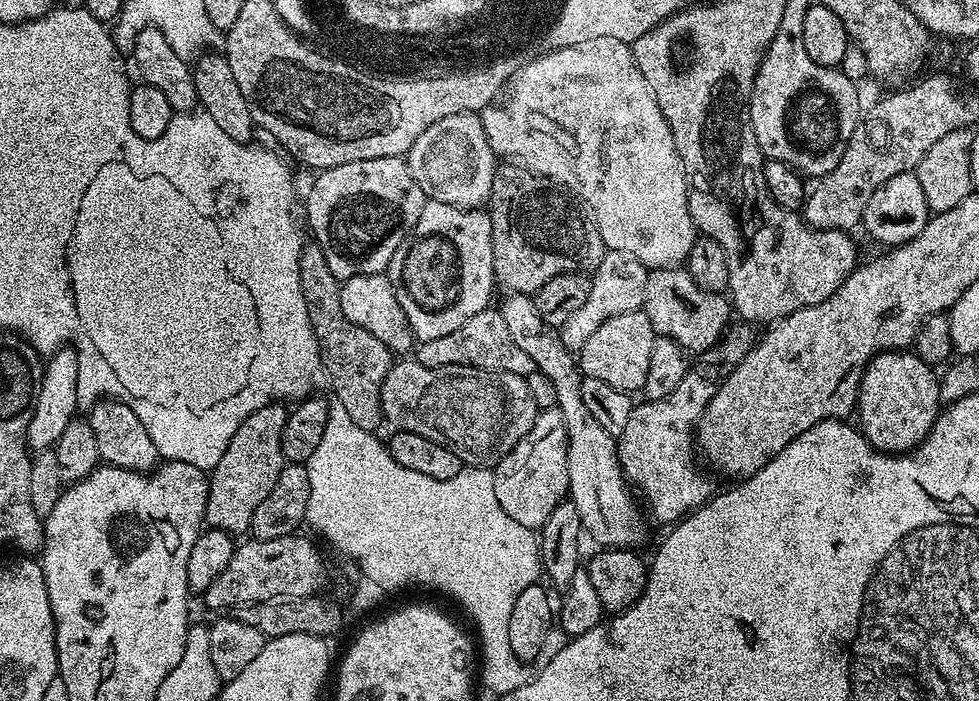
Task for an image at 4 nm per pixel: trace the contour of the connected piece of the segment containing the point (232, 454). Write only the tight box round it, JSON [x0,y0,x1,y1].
[204,402,289,534]

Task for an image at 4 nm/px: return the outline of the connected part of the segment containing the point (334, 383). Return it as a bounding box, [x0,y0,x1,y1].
[300,242,390,432]

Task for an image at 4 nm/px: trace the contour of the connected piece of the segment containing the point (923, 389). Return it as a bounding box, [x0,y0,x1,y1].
[856,351,942,452]

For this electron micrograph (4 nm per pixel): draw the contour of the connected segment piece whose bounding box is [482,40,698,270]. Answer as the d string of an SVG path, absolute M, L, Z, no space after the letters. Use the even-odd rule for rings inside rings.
M596 40L590 47L588 42L582 42L579 47L571 47L567 53L556 53L554 58L549 55L548 59L535 59L533 64L522 65L520 71L512 77L507 92L508 101L504 104L504 112L502 109L496 108L497 106L492 106L482 116L486 138L497 157L508 162L515 161L515 163L527 168L529 172L543 176L553 185L571 193L583 205L592 223L596 225L605 249L630 254L634 258L638 258L638 262L642 262L644 267L649 270L680 266L687 261L690 246L694 246L698 235L688 209L688 176L684 167L680 165L678 150L674 146L670 126L666 122L662 110L658 110L658 102L654 98L642 70L634 64L631 44L618 46L615 40Z

